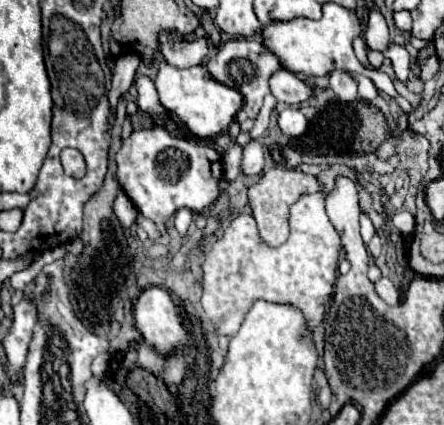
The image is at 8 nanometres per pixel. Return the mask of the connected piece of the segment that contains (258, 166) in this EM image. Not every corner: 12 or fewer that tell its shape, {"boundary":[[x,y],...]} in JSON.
{"boundary":[[249,139],[243,145],[241,173],[261,175],[265,151],[261,143]]}

